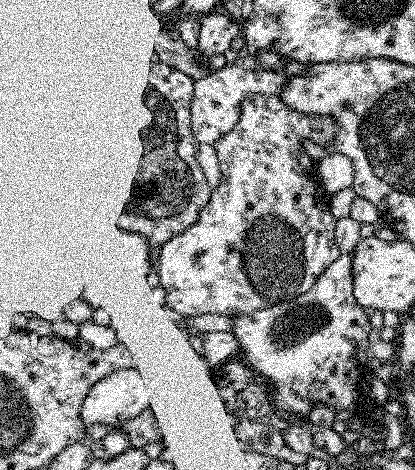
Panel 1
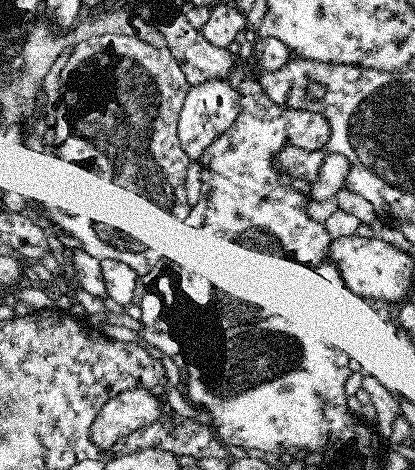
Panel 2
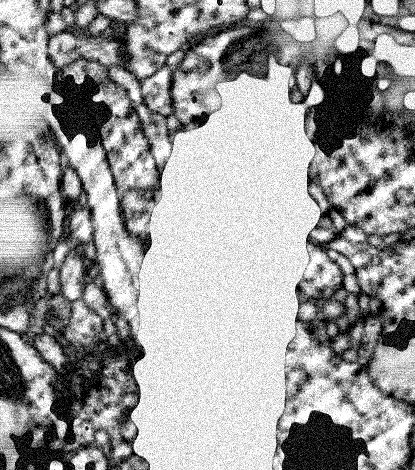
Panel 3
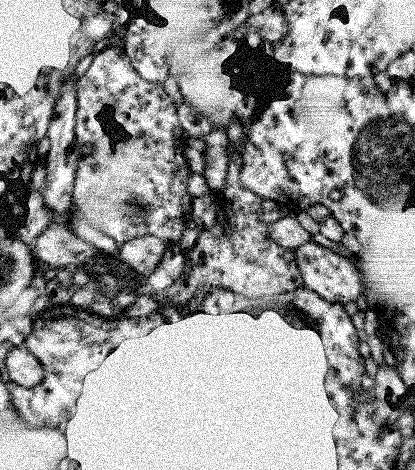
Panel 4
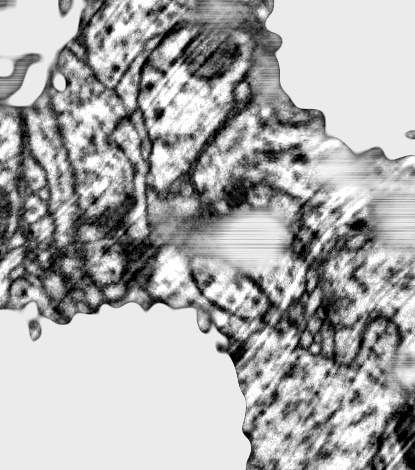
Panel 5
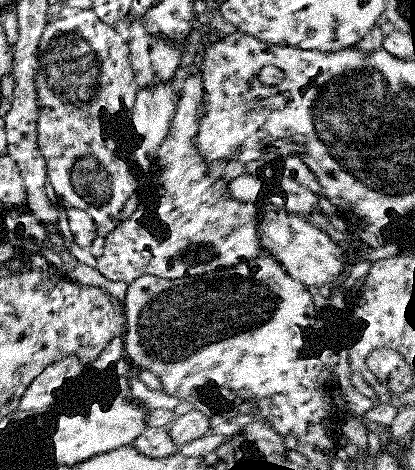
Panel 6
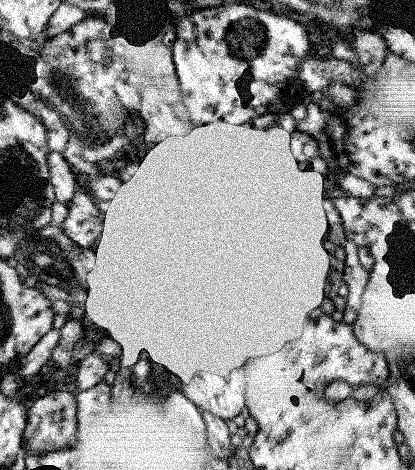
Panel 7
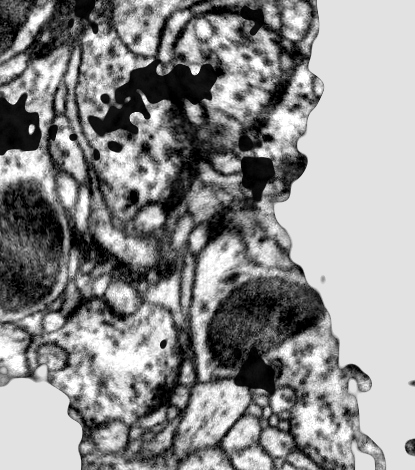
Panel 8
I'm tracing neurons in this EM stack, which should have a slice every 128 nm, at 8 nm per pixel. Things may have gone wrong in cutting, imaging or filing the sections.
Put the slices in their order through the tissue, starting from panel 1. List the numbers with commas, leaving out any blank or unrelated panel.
1, 2, 6, 4, 8, 5, 3, 7

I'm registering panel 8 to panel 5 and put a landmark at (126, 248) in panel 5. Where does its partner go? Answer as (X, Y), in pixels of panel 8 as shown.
(177, 228)

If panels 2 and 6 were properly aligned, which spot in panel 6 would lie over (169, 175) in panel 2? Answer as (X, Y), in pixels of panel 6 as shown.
(112, 166)

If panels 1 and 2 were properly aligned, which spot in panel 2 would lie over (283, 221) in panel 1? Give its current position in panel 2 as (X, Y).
(260, 219)

